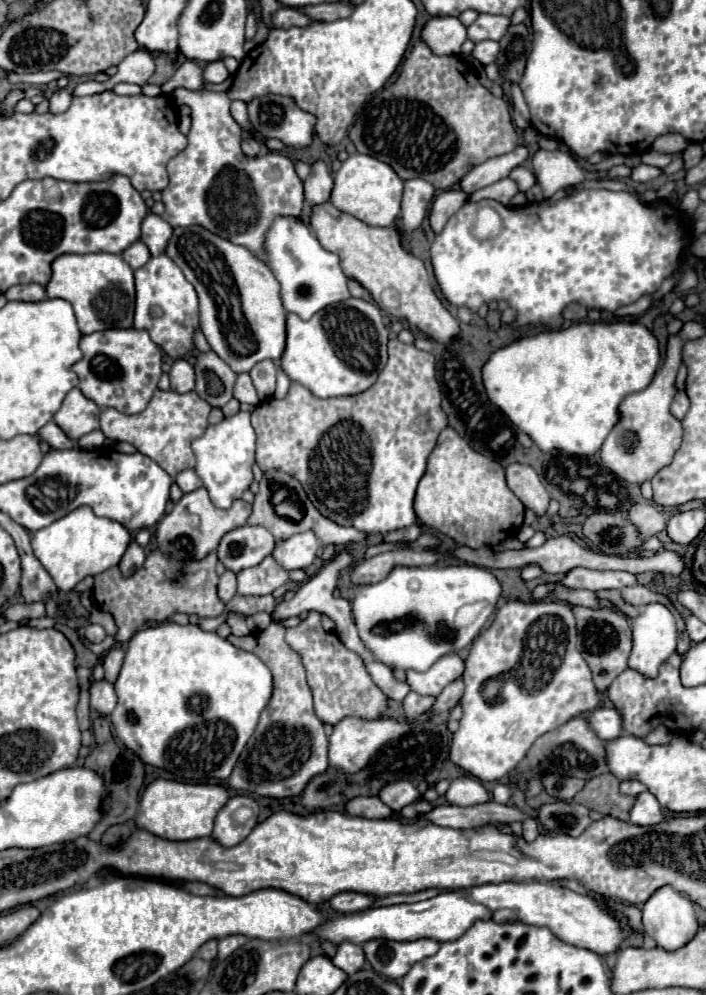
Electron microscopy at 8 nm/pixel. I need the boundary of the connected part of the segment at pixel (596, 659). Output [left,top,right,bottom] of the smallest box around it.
[572,607,632,691]

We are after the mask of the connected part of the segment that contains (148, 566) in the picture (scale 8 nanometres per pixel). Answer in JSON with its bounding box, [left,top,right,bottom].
[94,547,224,643]

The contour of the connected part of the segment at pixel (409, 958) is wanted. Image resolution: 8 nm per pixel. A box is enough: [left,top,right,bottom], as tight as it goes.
[362,939,440,979]

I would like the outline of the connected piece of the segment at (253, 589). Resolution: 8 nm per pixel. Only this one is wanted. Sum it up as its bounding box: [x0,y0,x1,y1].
[238,555,290,595]

